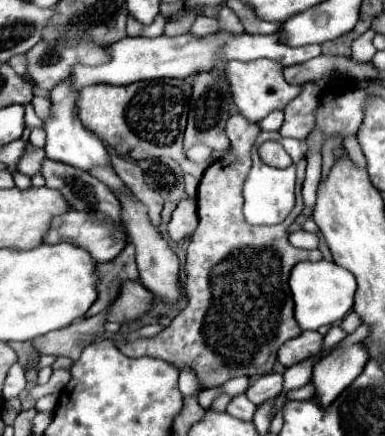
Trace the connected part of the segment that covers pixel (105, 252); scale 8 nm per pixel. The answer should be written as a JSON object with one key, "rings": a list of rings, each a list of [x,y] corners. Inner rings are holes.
{"rings":[[[68,211],[64,215],[56,215],[50,221],[50,229],[44,237],[46,245],[56,245],[68,241],[80,249],[84,249],[86,253],[90,253],[94,263],[108,263],[112,261],[126,245],[126,239],[122,237],[122,231],[114,229],[114,225],[110,225],[110,221],[106,221],[106,217],[98,217],[98,213],[80,213],[80,211]]]}

